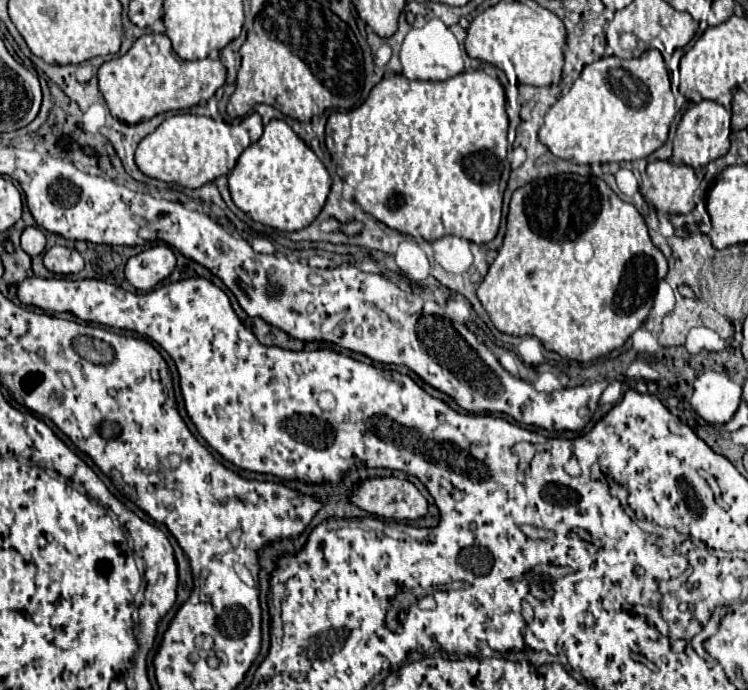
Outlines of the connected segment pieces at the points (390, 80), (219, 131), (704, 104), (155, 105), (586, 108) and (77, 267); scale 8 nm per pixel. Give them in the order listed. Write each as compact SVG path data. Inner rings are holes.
M475 70L471 73L459 73L447 81L411 81L405 75L391 75L381 79L369 93L367 101L351 111L333 112L328 118L325 128L325 144L330 154L335 159L338 167L343 173L343 181L353 187L355 195L355 203L359 203L359 207L373 215L377 221L385 223L391 229L397 229L399 233L407 233L407 235L421 235L425 241L435 241L441 239L445 235L455 235L455 237L463 237L467 241L473 243L489 243L497 231L499 231L499 223L501 223L501 203L503 203L503 191L507 187L507 179L509 179L509 165L507 165L508 153L508 128L509 119L505 113L505 91L499 83L499 79L495 76L487 74L484 70Z
M181 113L167 117L151 135L139 143L135 151L135 163L147 177L197 189L221 175L227 175L235 167L239 155L261 135L263 123L259 113L251 113L236 124L203 115Z
M701 101L701 103L691 105L685 111L685 115L677 127L677 133L673 139L671 163L675 163L675 165L685 163L685 165L697 169L697 167L705 167L707 163L723 157L729 151L731 144L732 129L729 121L731 121L731 111L715 101Z
M143 35L133 47L99 67L99 91L111 115L123 123L149 121L151 117L167 111L189 109L207 101L225 83L227 71L217 59L201 61L181 61L173 49L167 35Z
M657 49L629 61L603 57L585 65L571 91L547 111L539 141L555 157L579 165L637 161L649 157L667 141L675 113L669 71Z
M55 245L55 247L45 251L43 263L55 275L79 273L83 269L83 265L85 265L83 257L79 255L79 251L69 249L69 247L59 247L59 245Z

